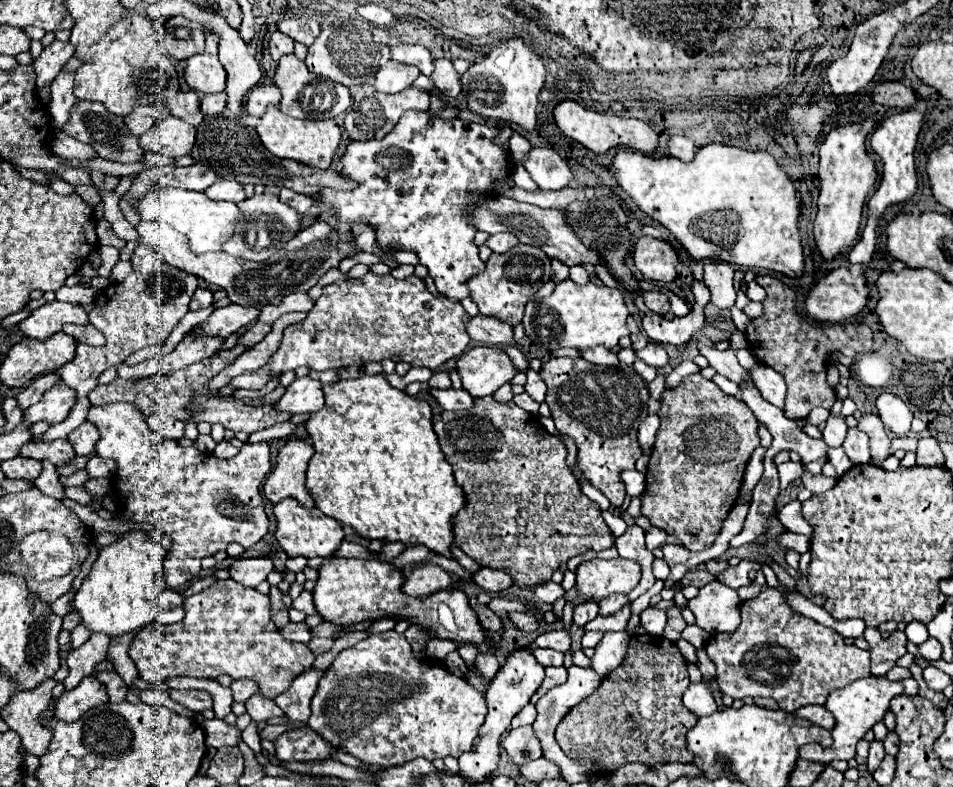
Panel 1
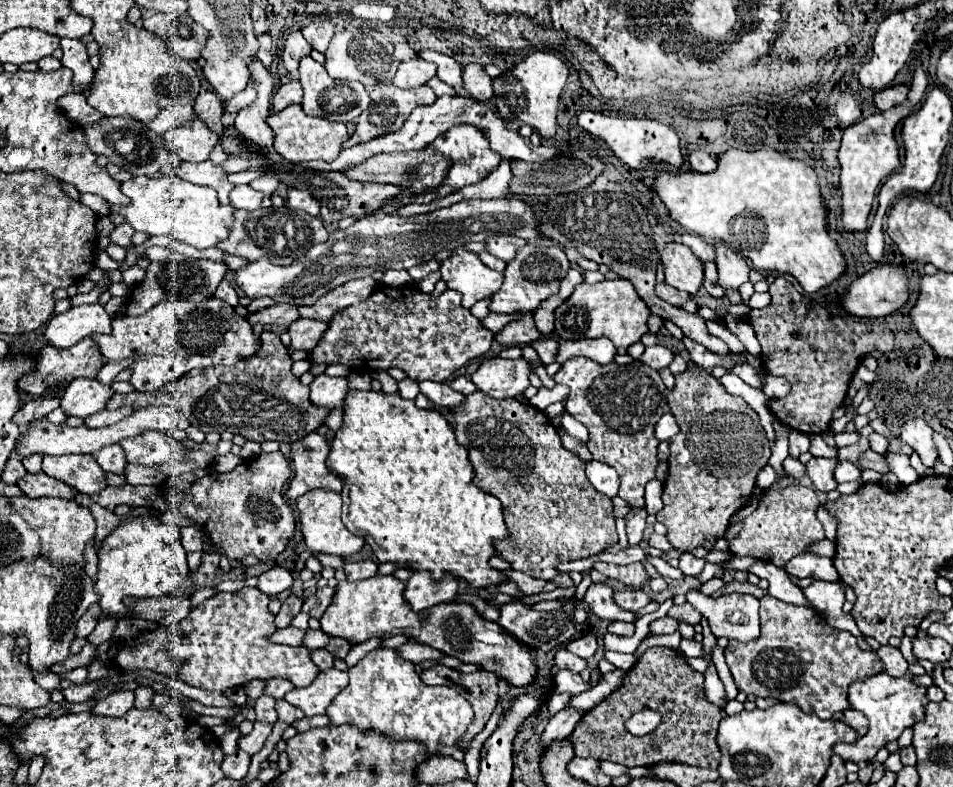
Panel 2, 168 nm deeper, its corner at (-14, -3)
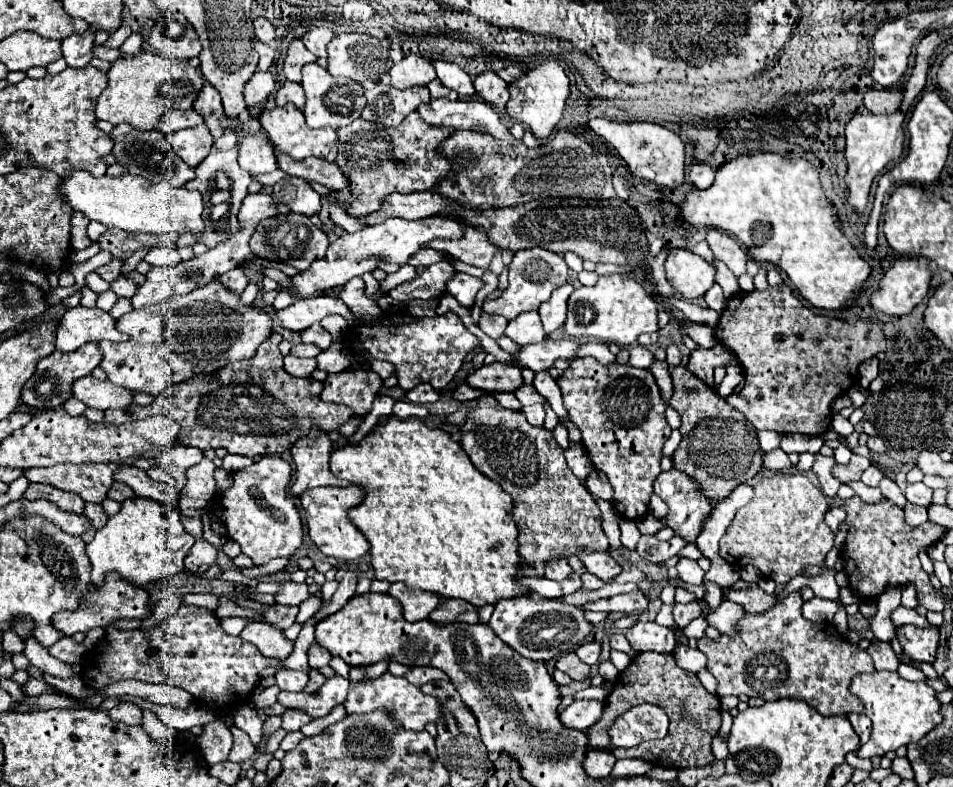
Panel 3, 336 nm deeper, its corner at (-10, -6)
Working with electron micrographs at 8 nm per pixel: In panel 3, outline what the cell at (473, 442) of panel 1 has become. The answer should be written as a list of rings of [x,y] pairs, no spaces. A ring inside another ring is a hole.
[[[492,395],[470,401],[470,405],[468,421],[460,429],[460,445],[478,471],[510,493],[522,559],[532,565],[554,557],[570,559],[578,549],[606,551],[608,537],[602,531],[600,509],[566,465],[564,451],[558,447],[554,435],[544,427],[532,427],[522,411],[502,409]]]

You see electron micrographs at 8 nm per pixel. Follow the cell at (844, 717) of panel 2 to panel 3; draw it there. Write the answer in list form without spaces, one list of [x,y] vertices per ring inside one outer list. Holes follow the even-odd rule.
[[[850,713],[848,719],[850,719],[854,731],[856,731],[858,737],[860,737],[860,745],[864,745],[864,743],[868,741],[868,737],[870,737],[870,731],[872,731],[872,729],[870,729],[870,719],[868,719],[864,713]]]

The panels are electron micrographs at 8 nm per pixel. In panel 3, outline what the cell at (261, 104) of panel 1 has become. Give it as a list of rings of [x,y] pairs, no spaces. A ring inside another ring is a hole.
[[[286,81],[276,93],[276,105],[282,107],[286,103],[294,103],[298,109],[304,109],[304,89],[300,83]]]

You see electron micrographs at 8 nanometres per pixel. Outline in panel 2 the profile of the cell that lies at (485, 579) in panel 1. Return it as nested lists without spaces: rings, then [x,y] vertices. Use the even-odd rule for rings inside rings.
[[[506,570],[504,576],[512,582],[516,582],[518,590],[522,594],[540,594],[540,592],[552,592],[556,588],[556,584],[552,582],[544,582],[544,580],[536,580],[532,576],[526,576],[522,572],[516,572],[516,570]]]

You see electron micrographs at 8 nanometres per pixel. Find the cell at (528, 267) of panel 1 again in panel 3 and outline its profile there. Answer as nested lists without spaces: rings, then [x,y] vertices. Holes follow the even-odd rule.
[[[524,249],[522,253],[516,253],[512,263],[510,263],[510,275],[508,275],[508,287],[502,293],[500,299],[496,301],[486,301],[482,309],[486,313],[496,313],[504,315],[508,321],[518,317],[524,311],[536,311],[540,303],[548,301],[552,291],[558,289],[560,285],[568,283],[568,265],[558,253],[550,253],[546,249]]]

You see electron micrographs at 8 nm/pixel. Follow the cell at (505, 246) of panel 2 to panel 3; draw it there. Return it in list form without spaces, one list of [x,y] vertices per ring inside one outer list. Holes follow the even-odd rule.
[[[468,227],[464,231],[464,237],[460,237],[460,239],[454,239],[454,241],[432,241],[426,247],[444,251],[450,257],[454,257],[454,259],[458,259],[462,263],[468,263],[468,265],[474,265],[474,267],[482,267],[482,269],[488,269],[494,253],[496,253],[496,247],[486,239],[486,233],[476,231],[472,227]]]

